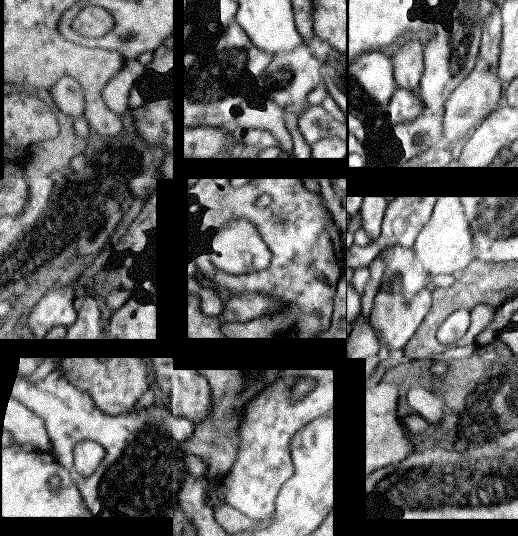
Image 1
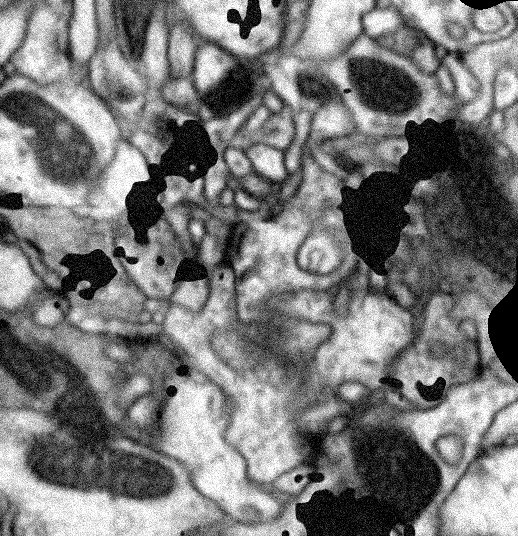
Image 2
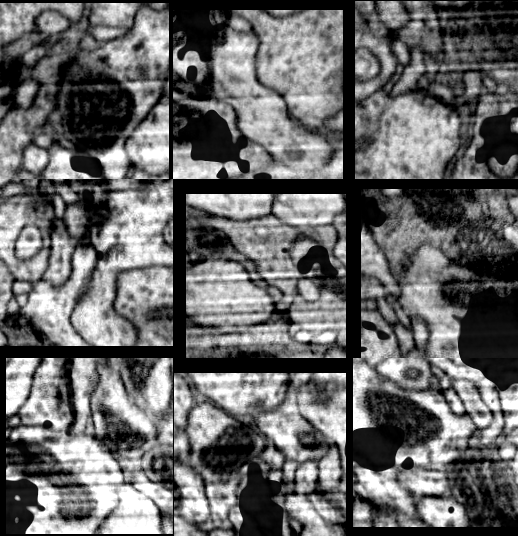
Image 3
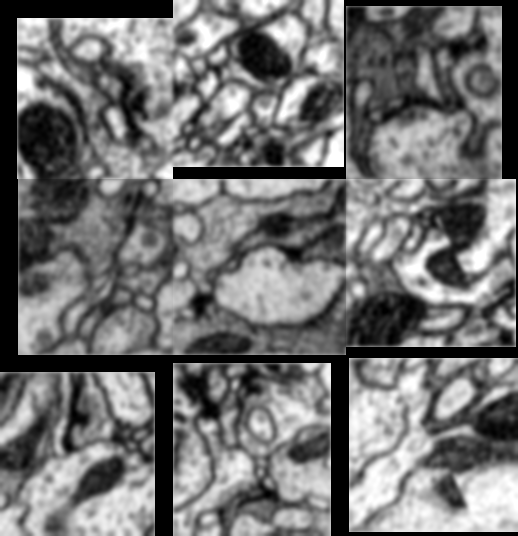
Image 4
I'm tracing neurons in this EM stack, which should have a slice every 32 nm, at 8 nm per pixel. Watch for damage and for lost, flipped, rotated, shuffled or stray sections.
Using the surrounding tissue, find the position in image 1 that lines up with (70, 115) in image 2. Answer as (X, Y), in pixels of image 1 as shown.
(515, 136)

